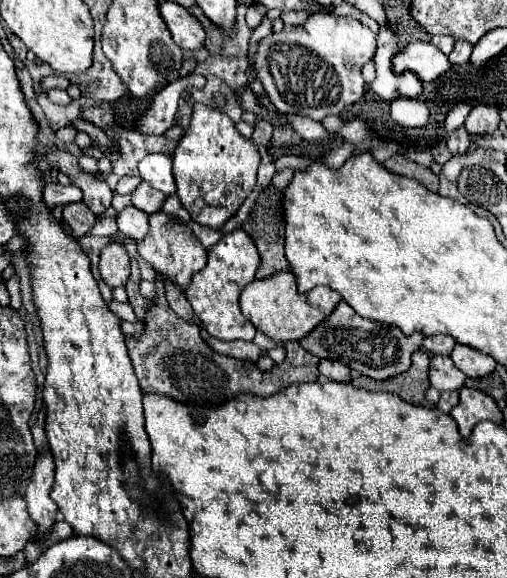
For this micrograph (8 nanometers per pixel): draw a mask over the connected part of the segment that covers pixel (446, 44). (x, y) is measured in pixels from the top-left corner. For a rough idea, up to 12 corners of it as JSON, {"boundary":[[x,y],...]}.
{"boundary":[[432,35],[430,41],[438,45],[442,53],[450,53],[454,37]]}

